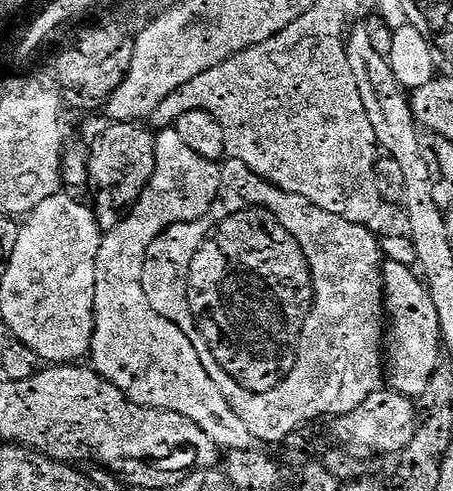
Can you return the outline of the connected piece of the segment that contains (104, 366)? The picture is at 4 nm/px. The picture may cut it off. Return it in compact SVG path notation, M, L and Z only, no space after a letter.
M160 129L155 132L156 148L154 149L154 175L146 185L142 197L133 205L127 217L116 227L109 227L103 232L98 261L96 262L96 296L94 297L94 337L90 352L91 366L105 379L110 381L128 398L130 403L143 407L166 409L174 413L182 413L198 429L210 437L225 452L230 450L247 450L253 446L254 440L250 429L246 429L242 417L234 413L232 404L212 380L213 372L206 359L200 356L195 347L193 336L182 333L178 325L174 325L166 317L159 315L146 301L146 289L142 289L142 265L146 261L146 253L152 242L163 233L179 223L198 221L208 213L210 205L218 197L220 188L221 164L206 161L206 157L198 157L194 149L182 141L175 129Z

